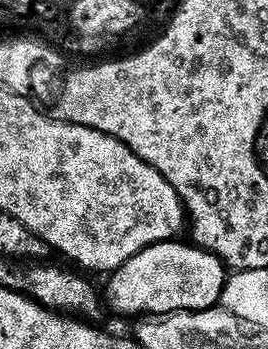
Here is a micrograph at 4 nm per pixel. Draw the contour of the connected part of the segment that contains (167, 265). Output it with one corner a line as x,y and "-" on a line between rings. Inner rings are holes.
184,240
154,242
110,271
105,302
119,314
158,316
178,310
209,310
218,303
228,271
215,254

